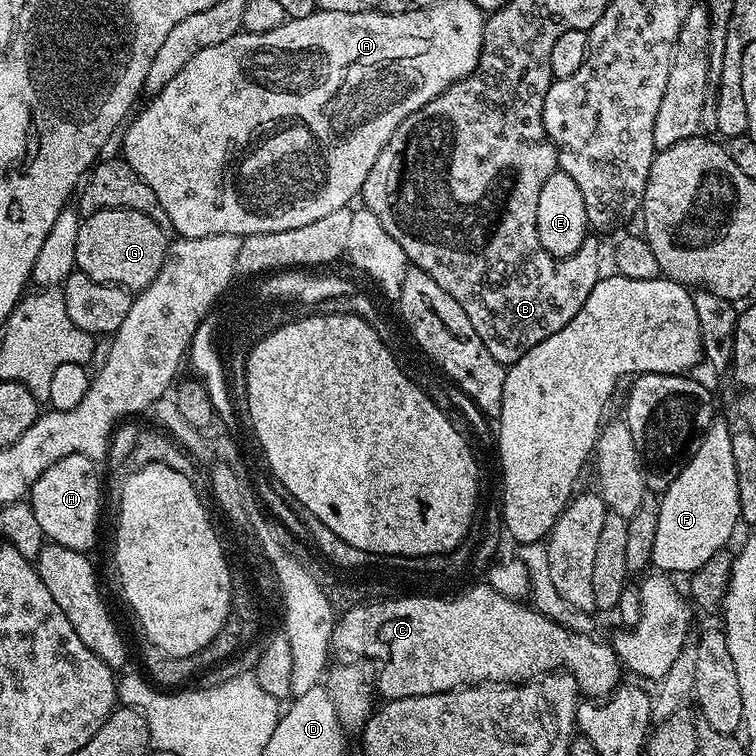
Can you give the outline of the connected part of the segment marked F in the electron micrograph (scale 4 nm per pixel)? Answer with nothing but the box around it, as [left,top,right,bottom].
[651,416,741,574]

